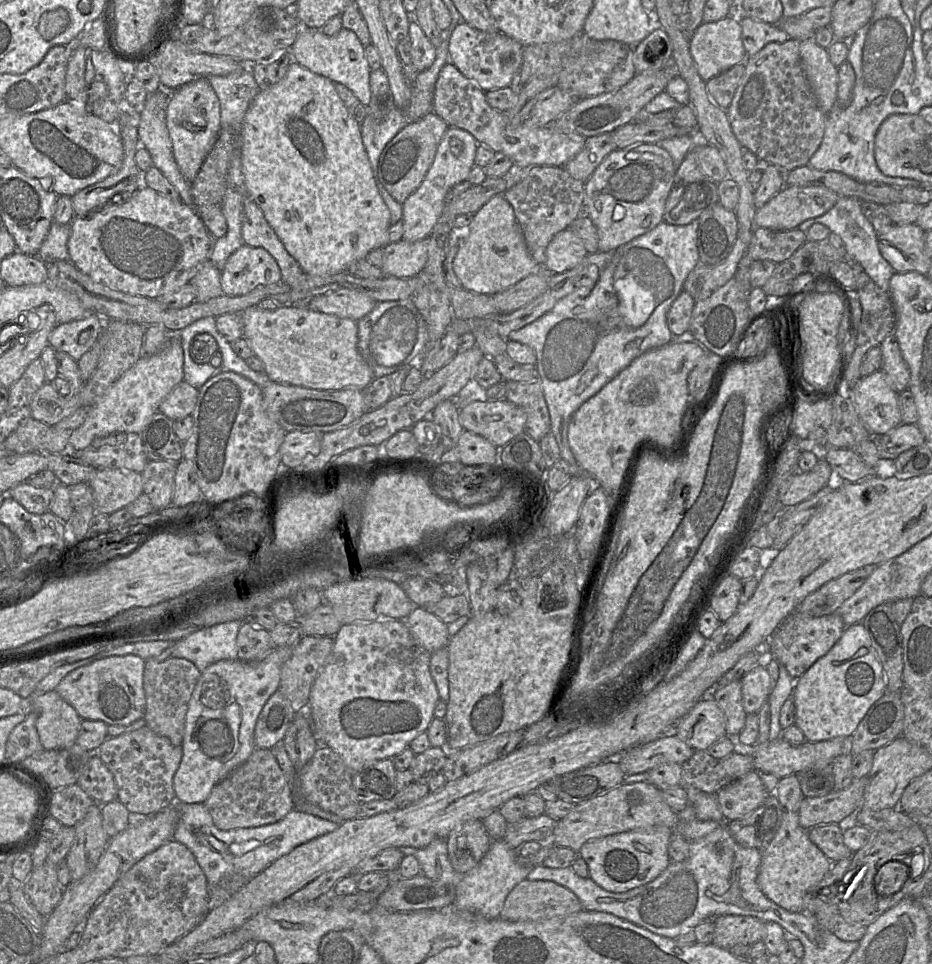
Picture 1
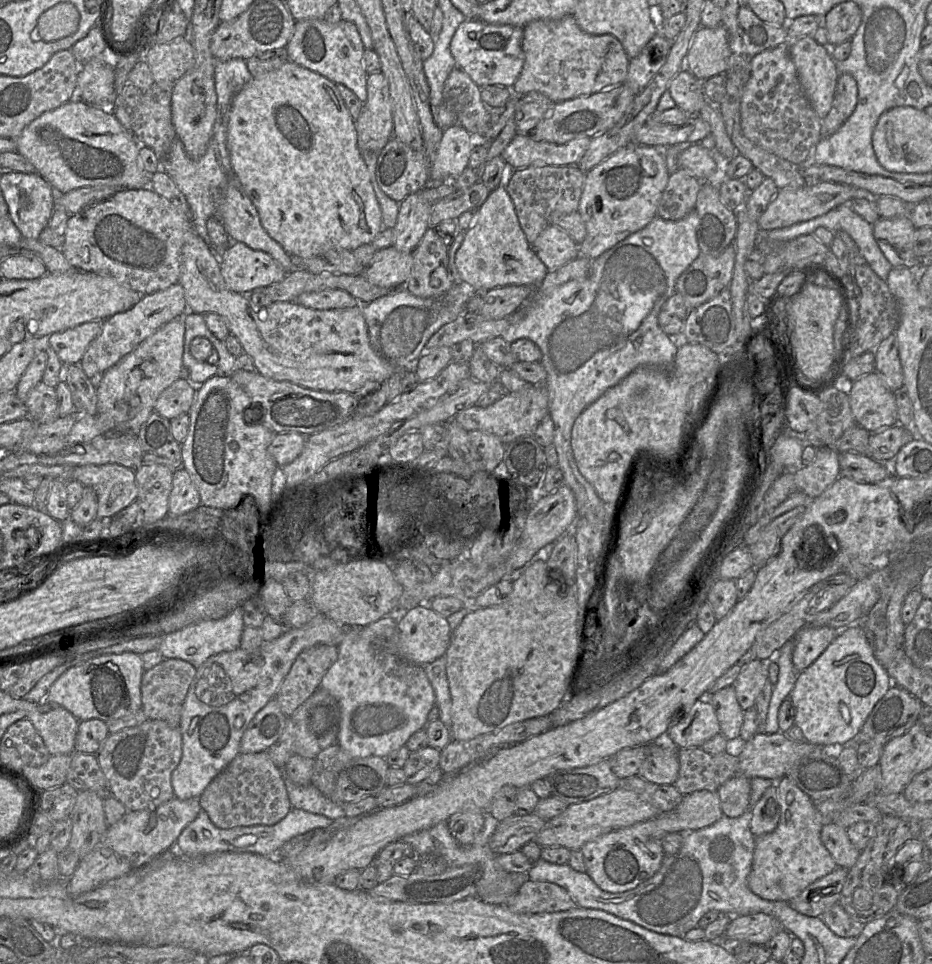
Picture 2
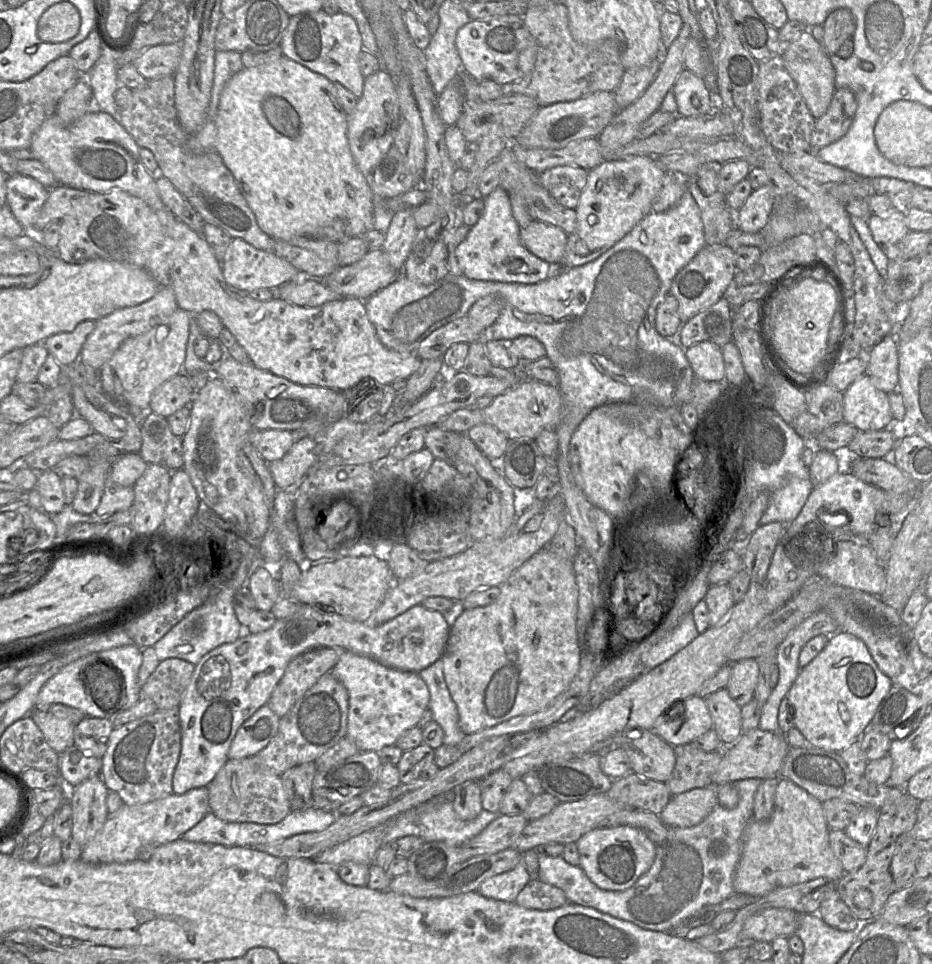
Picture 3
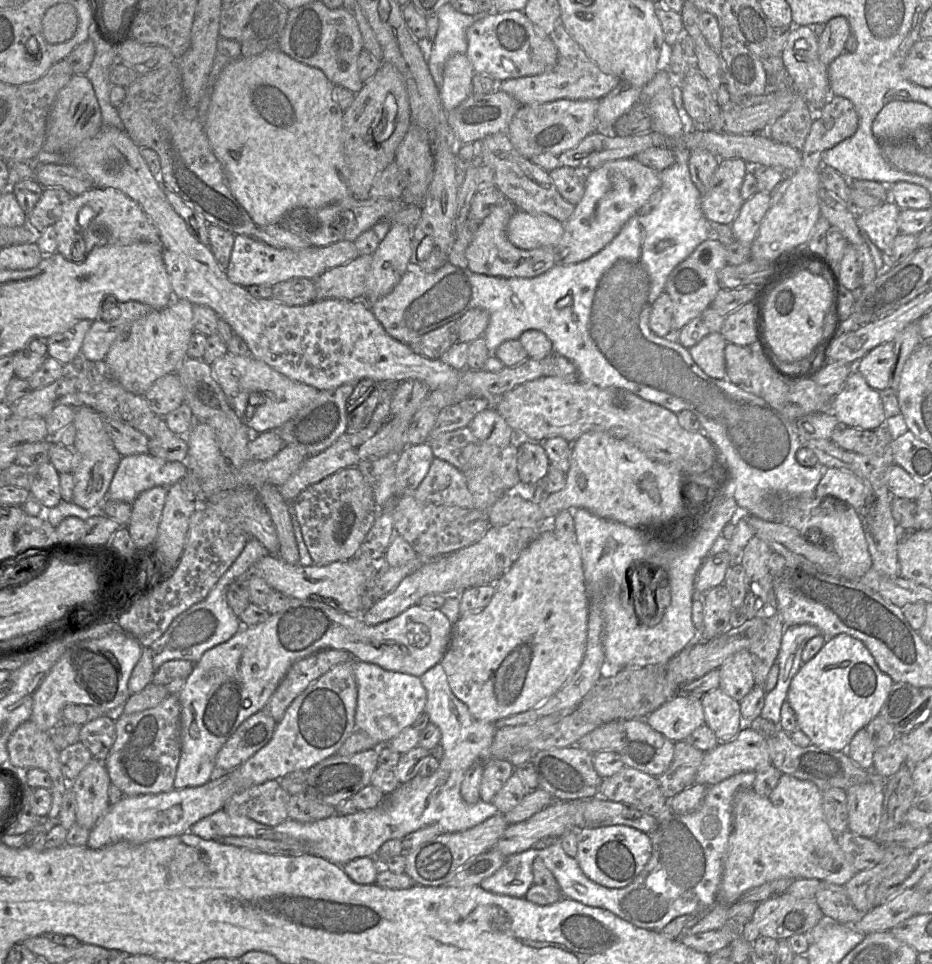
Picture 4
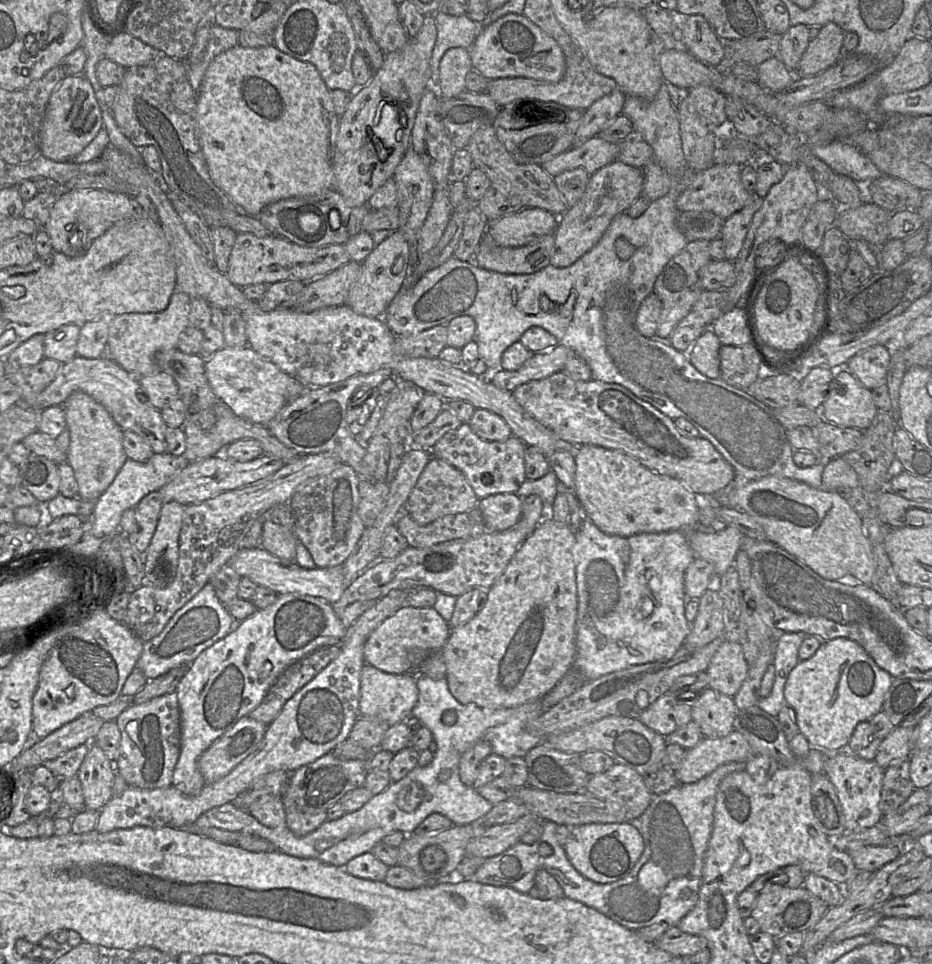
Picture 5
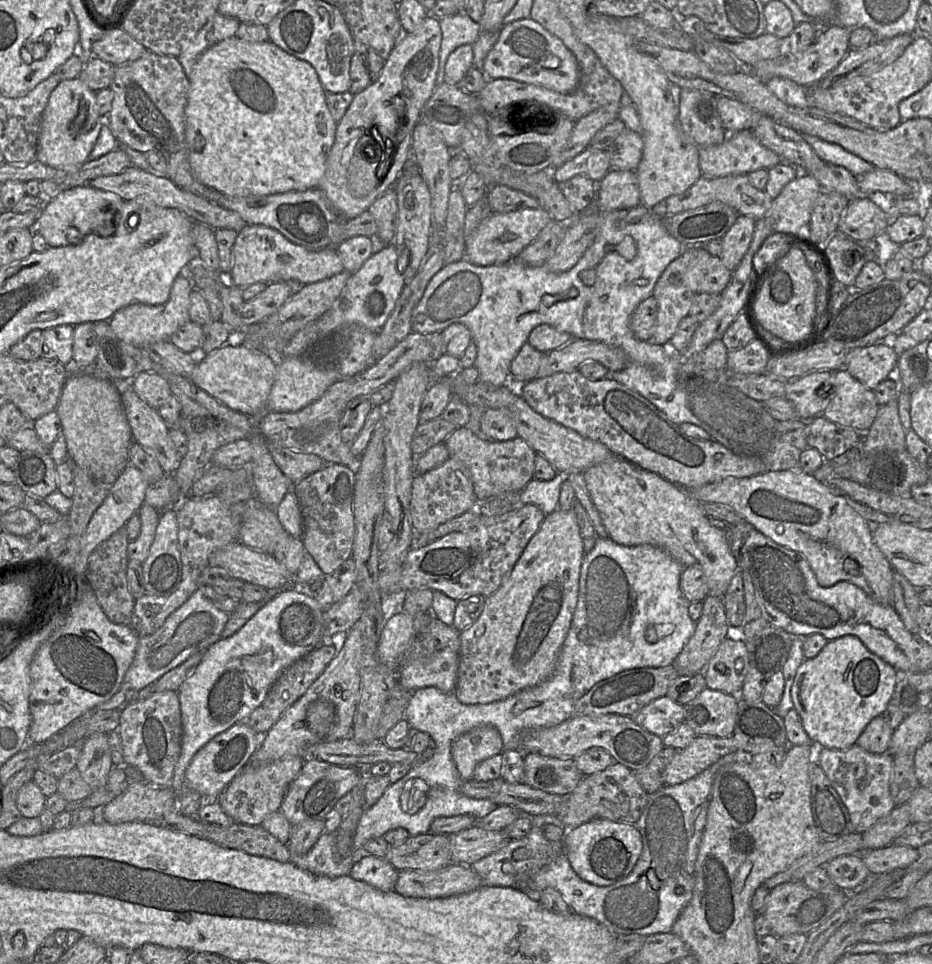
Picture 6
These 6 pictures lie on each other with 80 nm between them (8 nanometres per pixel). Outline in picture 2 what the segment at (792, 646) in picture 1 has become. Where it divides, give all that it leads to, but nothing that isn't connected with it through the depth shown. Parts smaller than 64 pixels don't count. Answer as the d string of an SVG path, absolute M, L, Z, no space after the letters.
M803 627L794 637L792 661L797 672L808 668L826 650L839 632L830 627Z

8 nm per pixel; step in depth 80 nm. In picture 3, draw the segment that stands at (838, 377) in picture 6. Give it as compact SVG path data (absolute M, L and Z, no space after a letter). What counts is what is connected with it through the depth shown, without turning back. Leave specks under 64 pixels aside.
M868 375L856 379L843 392L843 419L858 430L883 430L892 418L887 393L878 389Z

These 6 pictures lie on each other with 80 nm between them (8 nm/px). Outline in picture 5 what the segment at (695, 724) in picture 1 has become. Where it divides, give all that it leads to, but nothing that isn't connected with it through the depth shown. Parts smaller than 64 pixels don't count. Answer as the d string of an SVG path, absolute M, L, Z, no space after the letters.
M671 693L660 696L640 716L639 720L648 728L667 737L692 721L692 706L680 702Z

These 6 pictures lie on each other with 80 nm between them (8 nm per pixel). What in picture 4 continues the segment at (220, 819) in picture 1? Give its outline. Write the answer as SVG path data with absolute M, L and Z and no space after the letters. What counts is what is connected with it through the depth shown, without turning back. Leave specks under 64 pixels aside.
M269 780L234 794L223 809L265 825L275 826L288 818L284 792L279 780Z

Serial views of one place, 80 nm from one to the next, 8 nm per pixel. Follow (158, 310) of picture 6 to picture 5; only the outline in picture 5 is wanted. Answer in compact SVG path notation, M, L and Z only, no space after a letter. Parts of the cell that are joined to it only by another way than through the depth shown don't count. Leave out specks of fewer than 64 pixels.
M175 290L167 308L157 313L130 313L110 318L106 355L135 378L159 371L154 360L157 351L177 348L180 334L190 325L192 298Z

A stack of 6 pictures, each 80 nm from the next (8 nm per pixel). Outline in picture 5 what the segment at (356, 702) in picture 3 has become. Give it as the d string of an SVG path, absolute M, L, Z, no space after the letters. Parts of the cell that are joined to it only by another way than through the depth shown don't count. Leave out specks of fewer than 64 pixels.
M366 663L361 672L360 715L383 720L390 727L409 719L419 695L416 677L413 674L386 673Z

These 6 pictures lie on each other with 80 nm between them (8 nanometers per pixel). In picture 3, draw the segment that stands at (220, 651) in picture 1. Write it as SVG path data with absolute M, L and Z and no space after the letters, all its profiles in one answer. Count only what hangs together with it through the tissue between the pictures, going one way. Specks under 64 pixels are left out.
M259 553L256 560L241 560L233 576L216 596L211 597L203 605L187 614L153 646L159 661L177 658L196 666L202 657L213 649L238 640L241 623L234 611L234 596L243 584L248 585L251 574L262 565Z

